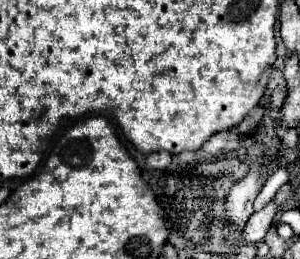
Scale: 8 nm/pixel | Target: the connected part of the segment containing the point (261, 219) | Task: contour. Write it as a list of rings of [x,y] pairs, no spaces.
[[[274,200],[270,201],[261,210],[255,211],[249,217],[243,229],[243,240],[246,243],[257,243],[262,241],[271,227],[270,225],[274,220],[276,212],[278,212],[278,208],[276,208]]]

